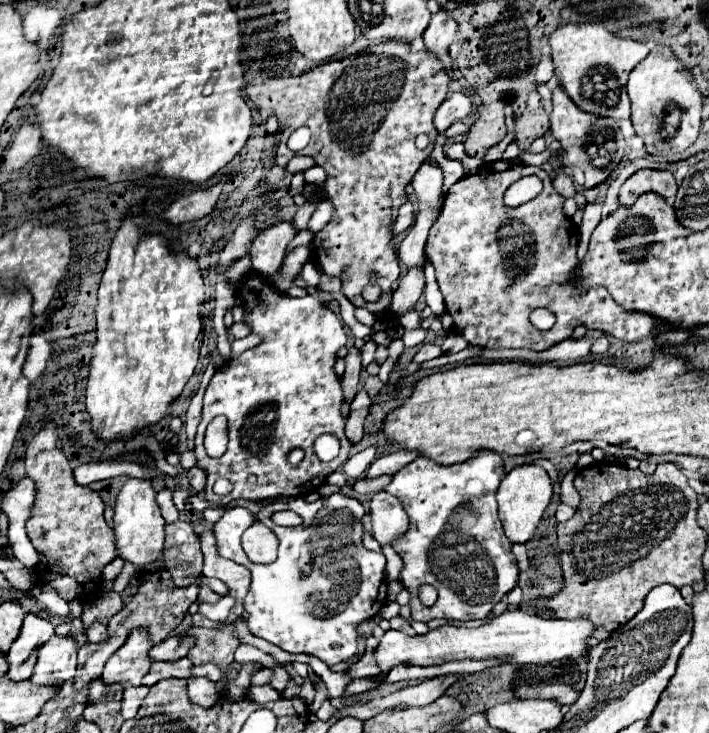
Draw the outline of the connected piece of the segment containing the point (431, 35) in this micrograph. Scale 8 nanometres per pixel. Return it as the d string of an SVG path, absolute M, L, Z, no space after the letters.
M439 10L433 14L431 24L423 36L425 48L435 56L441 58L443 54L449 52L449 46L453 44L453 34L457 30L457 22L451 18L447 10Z

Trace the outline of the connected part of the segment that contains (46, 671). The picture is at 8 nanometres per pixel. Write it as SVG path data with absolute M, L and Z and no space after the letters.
M53 636L39 650L35 672L31 676L33 684L39 686L61 686L75 678L77 668L77 644L73 638Z

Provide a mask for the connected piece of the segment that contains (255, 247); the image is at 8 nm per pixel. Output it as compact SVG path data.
M279 222L259 232L259 236L251 244L253 268L265 278L273 276L279 270L281 260L285 256L285 248L293 238L295 238L295 228L289 222Z

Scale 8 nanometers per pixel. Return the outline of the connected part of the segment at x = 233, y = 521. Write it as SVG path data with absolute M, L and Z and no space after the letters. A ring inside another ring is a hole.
M333 494L329 498L319 498L309 504L303 498L289 498L265 506L257 514L247 508L225 510L221 520L215 524L217 548L223 558L229 558L237 564L243 564L251 570L251 590L245 598L245 612L249 614L247 624L249 632L257 638L263 638L289 654L311 654L333 666L349 658L357 650L357 624L377 616L383 602L387 600L387 576L385 576L385 556L381 552L369 552L363 542L363 506L345 494ZM277 510L293 510L303 518L303 524L297 528L281 528L271 522L271 516ZM259 520L279 538L279 558L273 564L253 564L241 548L241 534Z

